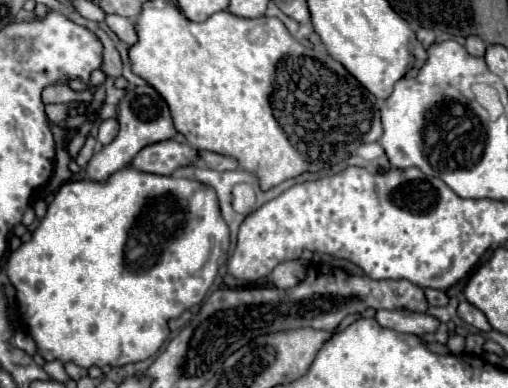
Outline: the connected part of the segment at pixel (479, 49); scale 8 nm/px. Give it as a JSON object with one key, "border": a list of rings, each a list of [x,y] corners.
{"border":[[[468,37],[464,47],[466,47],[466,51],[470,51],[470,55],[474,55],[474,57],[484,57],[484,53],[486,53],[486,43],[484,43],[480,37]]]}

